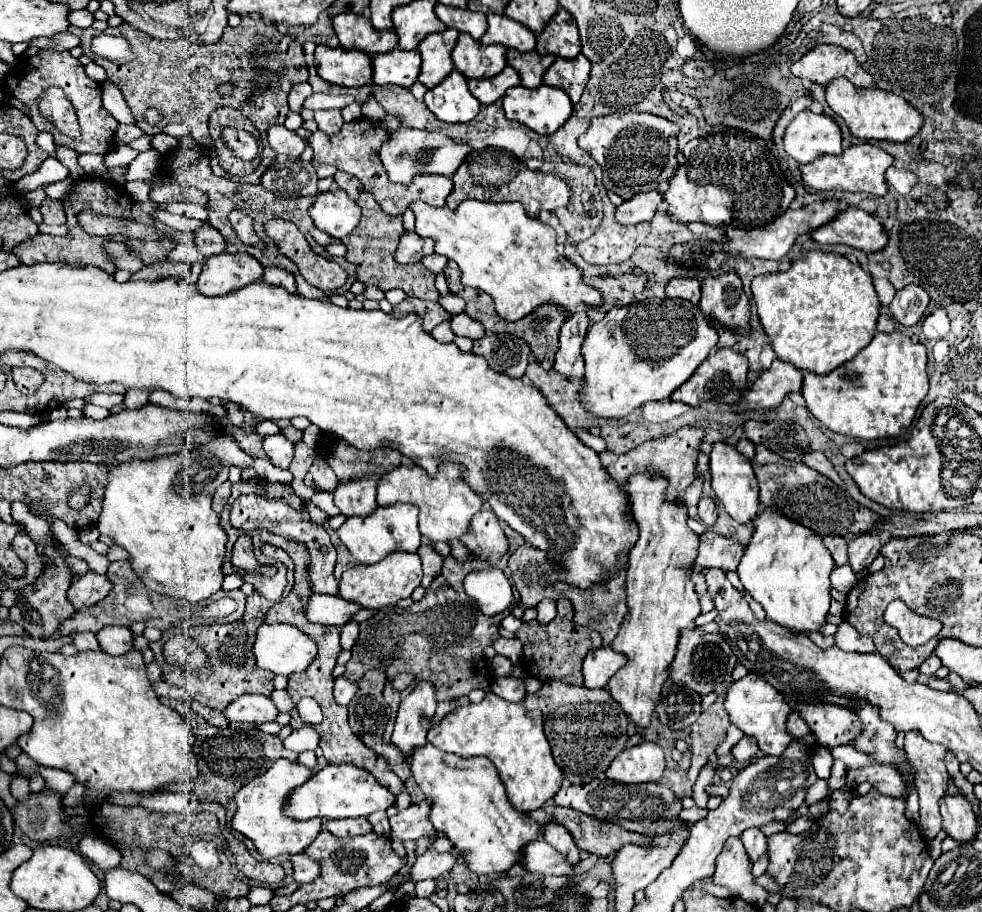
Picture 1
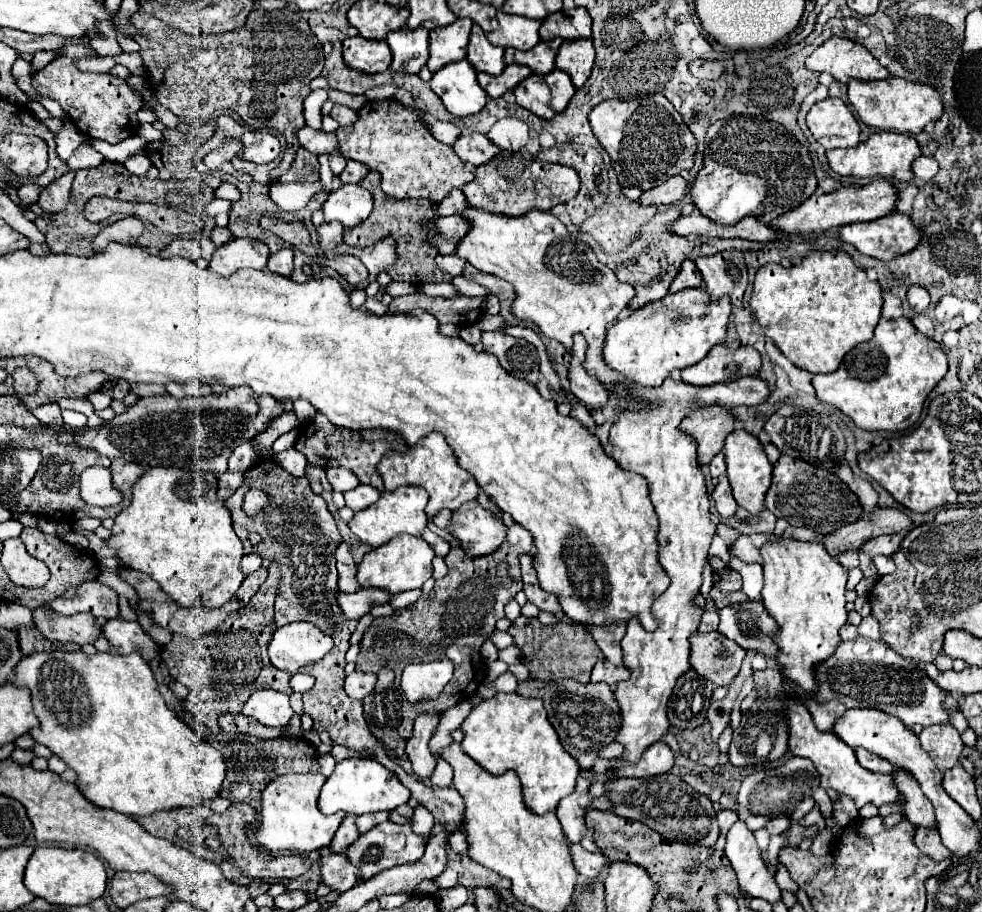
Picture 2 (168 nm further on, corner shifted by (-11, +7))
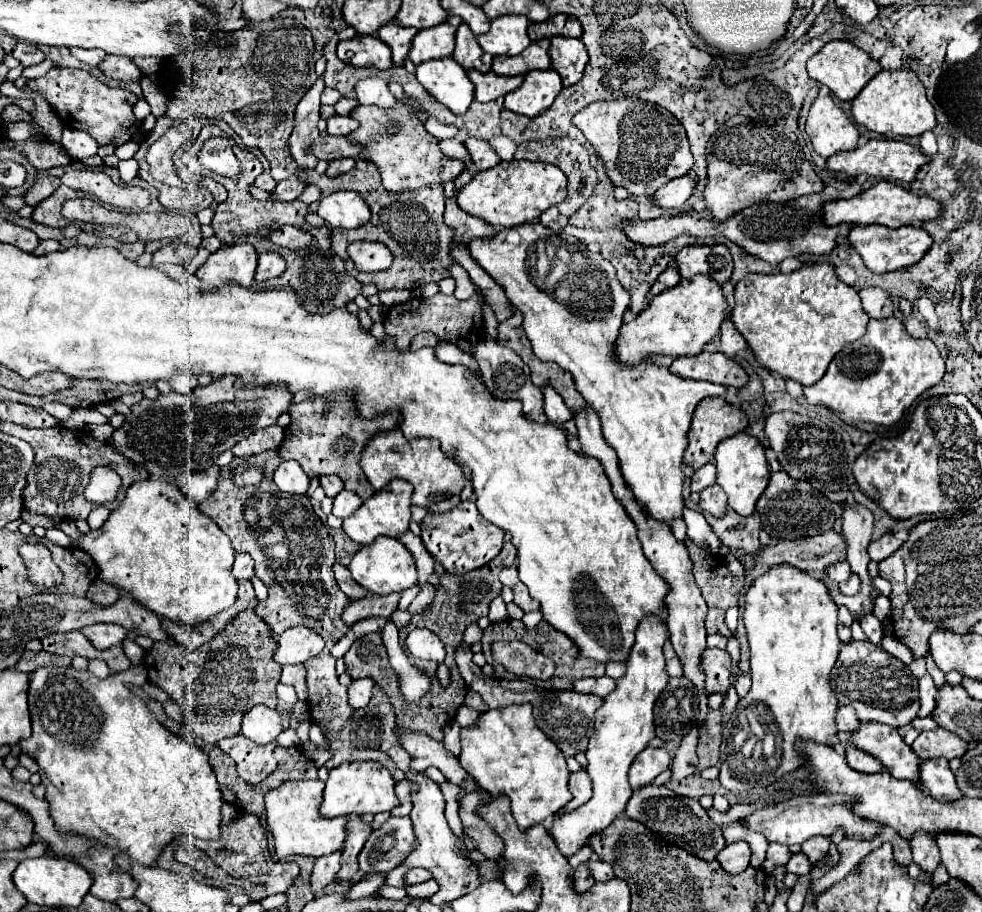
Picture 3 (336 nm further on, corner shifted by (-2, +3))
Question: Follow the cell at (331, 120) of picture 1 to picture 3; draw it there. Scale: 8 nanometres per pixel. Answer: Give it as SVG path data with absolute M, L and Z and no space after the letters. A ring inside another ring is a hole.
M332 116L328 118L328 134L336 134L336 136L348 136L350 132L354 132L358 128L358 122L350 116Z

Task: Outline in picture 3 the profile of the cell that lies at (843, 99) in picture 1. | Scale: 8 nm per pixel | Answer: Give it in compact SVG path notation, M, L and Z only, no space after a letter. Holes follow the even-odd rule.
M908 68L882 70L852 100L852 116L858 124L882 136L920 136L936 126L934 108L926 98L924 86L916 72Z

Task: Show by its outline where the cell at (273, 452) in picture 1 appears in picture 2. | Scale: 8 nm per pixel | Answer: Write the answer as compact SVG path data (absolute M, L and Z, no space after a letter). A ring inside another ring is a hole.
M289 448L289 450L285 450L285 452L275 454L275 460L277 460L289 474L293 474L295 478L301 478L301 476L305 474L307 458L305 458L301 452L297 452L295 448Z

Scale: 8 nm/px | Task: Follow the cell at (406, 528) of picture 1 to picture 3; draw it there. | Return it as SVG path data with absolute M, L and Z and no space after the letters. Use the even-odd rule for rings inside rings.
M394 478L392 482L388 482L382 490L378 490L372 498L368 498L360 510L356 514L352 514L350 518L346 518L342 522L342 530L358 544L370 544L374 542L378 536L392 536L396 538L398 534L408 530L408 522L410 522L410 504L412 504L412 486L410 482L402 480L402 478Z

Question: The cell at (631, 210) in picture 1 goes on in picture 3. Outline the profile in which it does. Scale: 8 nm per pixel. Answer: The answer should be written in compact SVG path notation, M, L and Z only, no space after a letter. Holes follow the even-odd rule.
M694 174L674 178L674 182L666 182L666 186L662 186L658 194L654 194L654 204L658 204L664 210L680 208L692 196L696 184L698 184L698 178Z

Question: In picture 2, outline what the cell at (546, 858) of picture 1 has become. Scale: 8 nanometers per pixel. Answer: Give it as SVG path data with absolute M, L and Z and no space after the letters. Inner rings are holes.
M569 844L569 852L575 864L575 870L579 874L579 878L583 878L583 882L593 880L595 876L599 876L599 872L603 870L607 858L599 852L587 852L581 844Z

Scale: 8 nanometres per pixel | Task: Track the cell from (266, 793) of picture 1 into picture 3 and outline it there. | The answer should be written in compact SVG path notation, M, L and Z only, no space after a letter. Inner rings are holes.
M284 782L280 788L270 790L266 794L266 812L268 812L268 828L274 838L276 856L280 860L290 856L310 856L320 858L332 852L340 852L346 840L346 818L324 818L320 814L324 782Z

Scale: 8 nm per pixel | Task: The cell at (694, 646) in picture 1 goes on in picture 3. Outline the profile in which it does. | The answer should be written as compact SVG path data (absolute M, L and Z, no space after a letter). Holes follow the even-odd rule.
M708 648L702 656L702 670L706 674L706 690L708 694L724 694L730 688L732 662L730 654L720 648Z

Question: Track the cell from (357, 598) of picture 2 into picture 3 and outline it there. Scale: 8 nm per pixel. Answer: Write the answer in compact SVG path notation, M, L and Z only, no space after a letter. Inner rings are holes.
M368 594L368 596L362 598L362 600L350 602L350 606L348 606L348 608L344 610L344 614L342 614L342 620L344 620L348 626L352 626L352 624L356 624L358 620L372 618L372 616L390 618L392 612L396 612L396 608L398 608L398 600L400 600L400 594L388 594L388 596Z

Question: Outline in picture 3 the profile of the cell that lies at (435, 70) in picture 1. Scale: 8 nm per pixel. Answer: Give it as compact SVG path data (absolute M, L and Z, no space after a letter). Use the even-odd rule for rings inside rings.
M450 16L446 22L420 30L410 46L410 60L418 66L426 60L432 58L444 58L444 56L452 56L454 52L454 36L456 36L456 28L458 28L460 20L456 16Z

